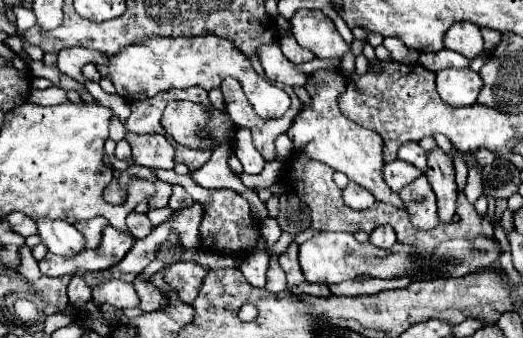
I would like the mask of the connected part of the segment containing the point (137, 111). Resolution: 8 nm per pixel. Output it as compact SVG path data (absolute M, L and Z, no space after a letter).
M192 86L186 90L158 92L152 98L132 102L132 114L124 122L126 130L139 135L152 134L152 132L165 135L165 130L160 124L160 118L162 118L166 104L174 102L174 100L190 100L190 102L200 102L202 106L210 106L208 92L202 86Z

